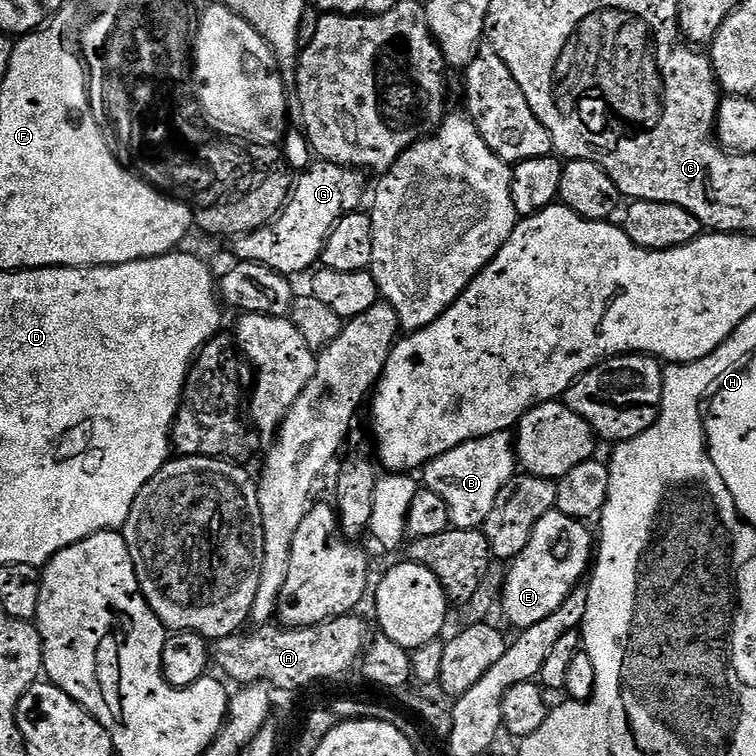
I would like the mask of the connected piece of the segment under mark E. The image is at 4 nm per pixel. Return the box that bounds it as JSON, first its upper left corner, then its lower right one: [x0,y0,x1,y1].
[502,510,594,630]

